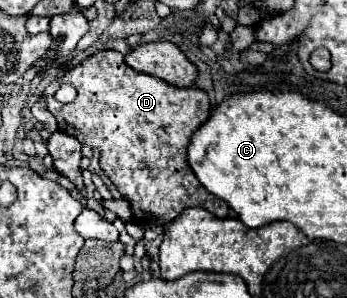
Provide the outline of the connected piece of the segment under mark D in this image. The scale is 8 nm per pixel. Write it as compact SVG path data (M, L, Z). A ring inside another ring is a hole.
M105 49L69 69L67 77L51 81L41 97L45 97L47 109L55 115L59 131L77 137L81 143L89 147L99 149L101 169L111 179L111 183L121 191L121 195L131 203L133 221L139 227L149 229L167 225L169 221L179 217L185 207L203 207L217 217L225 217L225 213L229 211L229 207L223 201L219 201L199 183L199 179L187 163L189 141L193 133L199 129L199 125L203 125L211 115L211 103L205 91L193 87L179 89L151 75L137 73L135 69L125 65L125 59L119 51ZM63 83L69 83L77 89L77 97L73 103L61 103L55 99L55 91Z

